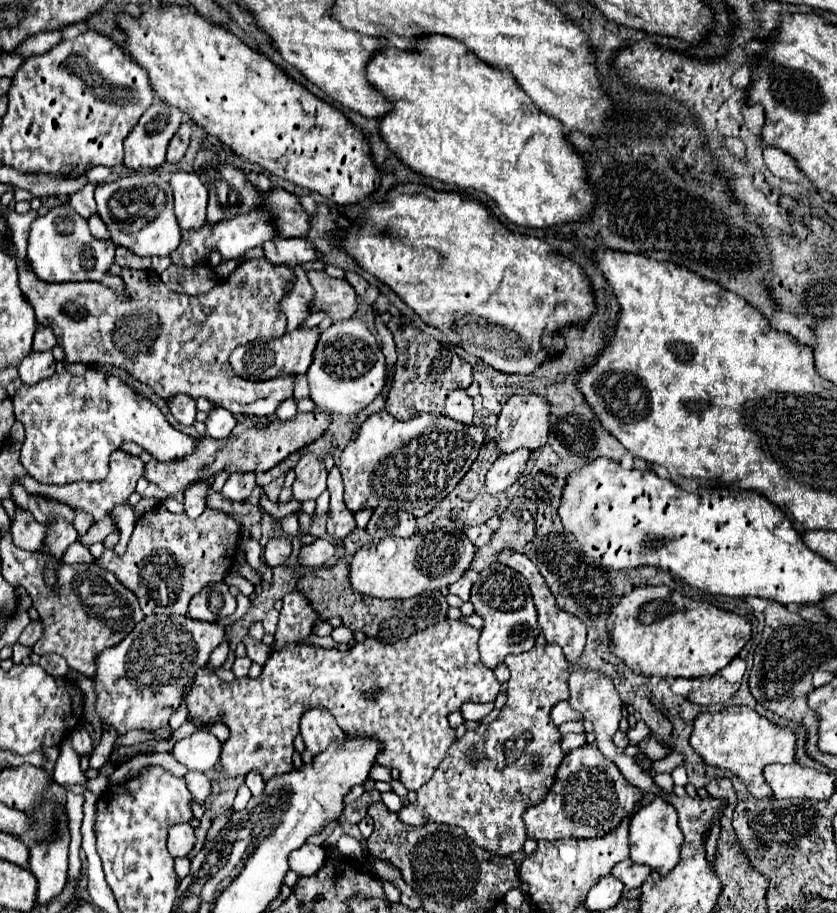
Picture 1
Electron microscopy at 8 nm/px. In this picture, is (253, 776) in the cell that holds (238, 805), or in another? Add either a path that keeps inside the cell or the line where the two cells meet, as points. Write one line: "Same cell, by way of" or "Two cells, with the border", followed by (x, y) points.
Two cells, with the border (243, 782), (250, 789), (252, 797)

